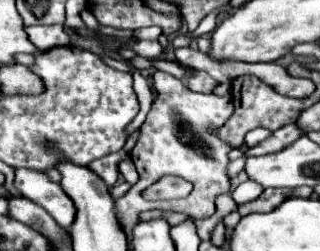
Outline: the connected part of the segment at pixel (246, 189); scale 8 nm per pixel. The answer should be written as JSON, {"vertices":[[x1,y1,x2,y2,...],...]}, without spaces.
{"vertices":[[246,181,242,185,238,185,234,191,232,191,232,199,242,205,242,203,248,203,252,199,256,199,260,193,264,191,262,185,256,185,256,181]]}

